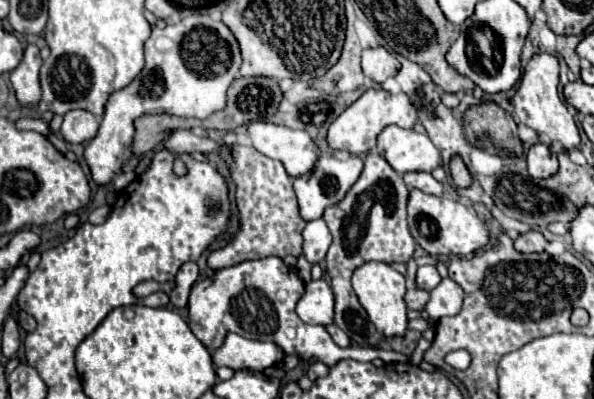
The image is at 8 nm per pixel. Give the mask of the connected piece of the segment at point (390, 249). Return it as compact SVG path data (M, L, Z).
M368 152L364 158L364 170L358 178L358 182L348 190L346 198L324 210L324 220L334 236L332 246L326 254L326 270L332 278L332 290L336 298L336 314L334 324L342 328L352 344L362 348L378 348L386 338L376 332L376 326L368 320L368 314L360 306L350 276L352 272L368 262L368 260L382 260L382 262L406 262L414 252L414 238L406 224L406 200L408 200L408 188L398 172L392 170L392 166L376 152Z

